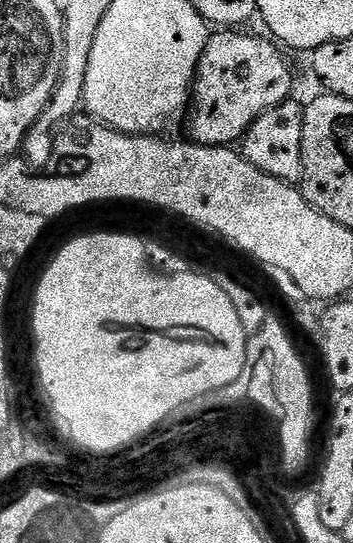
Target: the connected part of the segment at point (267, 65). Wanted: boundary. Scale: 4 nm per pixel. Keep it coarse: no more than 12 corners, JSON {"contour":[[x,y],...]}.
{"contour":[[214,30],[197,62],[188,138],[236,144],[290,102],[272,38]]}

